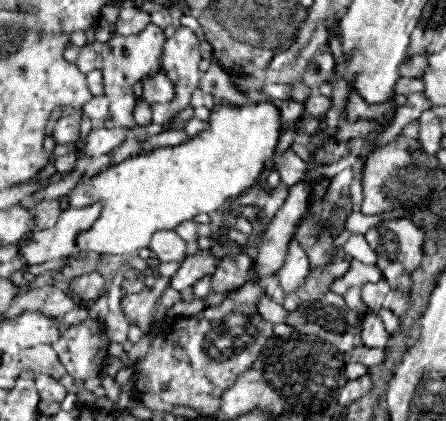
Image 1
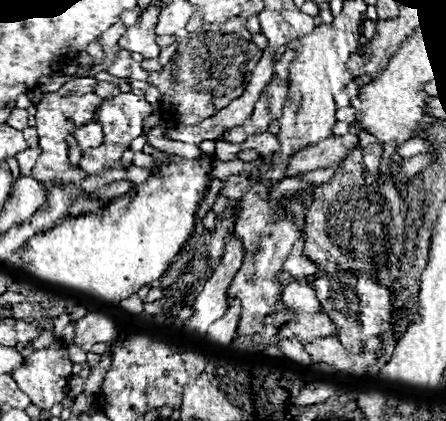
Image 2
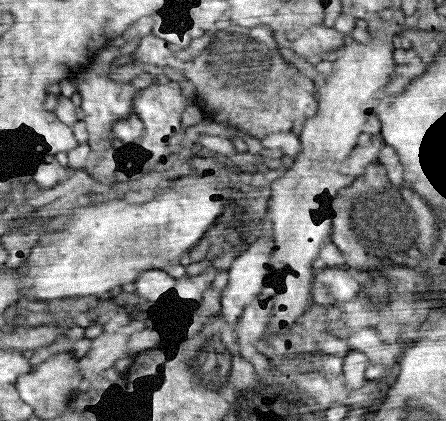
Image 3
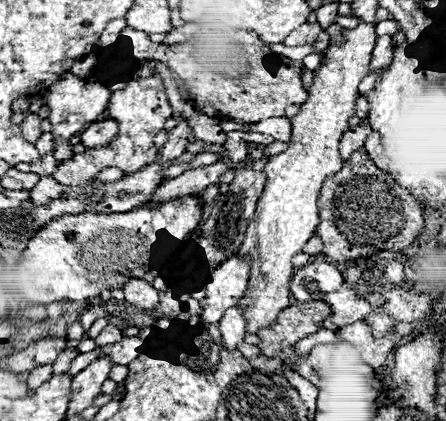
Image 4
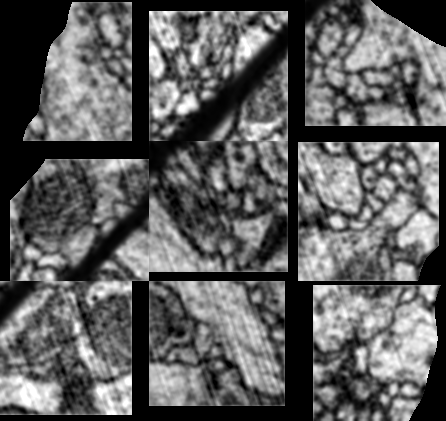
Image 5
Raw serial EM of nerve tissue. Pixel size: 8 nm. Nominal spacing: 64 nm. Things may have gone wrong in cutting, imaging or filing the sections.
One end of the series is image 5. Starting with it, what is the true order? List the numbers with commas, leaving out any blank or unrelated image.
5, 4, 3, 2, 1

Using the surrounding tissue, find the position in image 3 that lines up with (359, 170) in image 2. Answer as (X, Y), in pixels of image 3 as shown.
(382, 183)

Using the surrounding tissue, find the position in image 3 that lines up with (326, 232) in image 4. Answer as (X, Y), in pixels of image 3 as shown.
(342, 241)

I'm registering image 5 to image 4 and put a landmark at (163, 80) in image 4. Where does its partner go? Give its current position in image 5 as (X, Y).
(349, 212)

